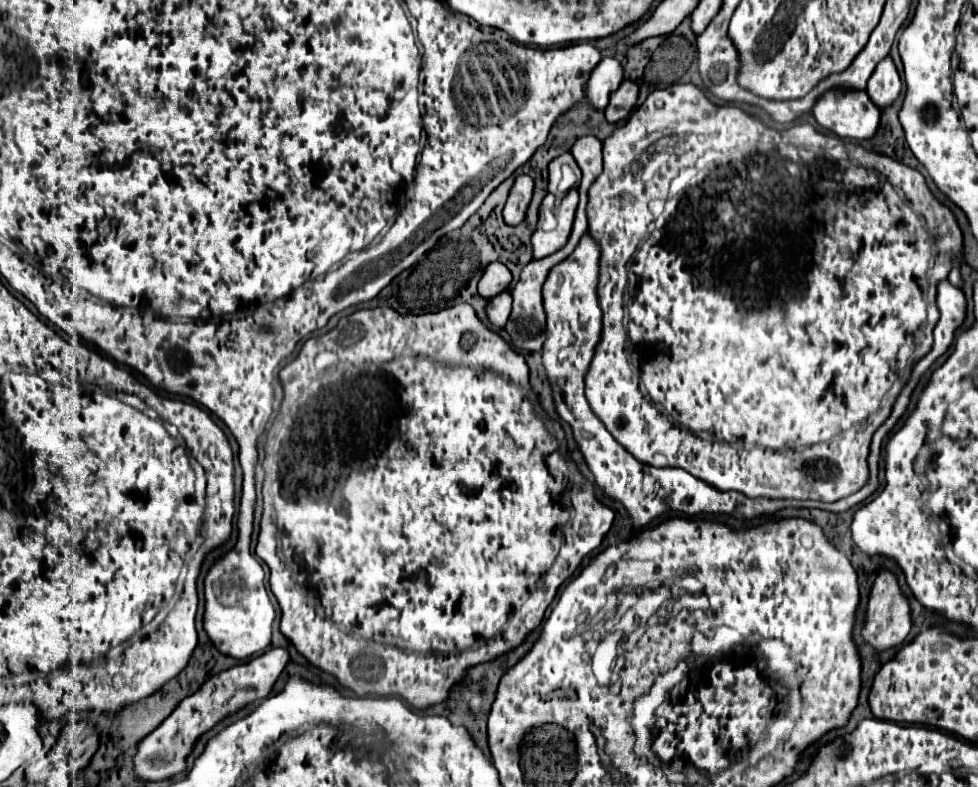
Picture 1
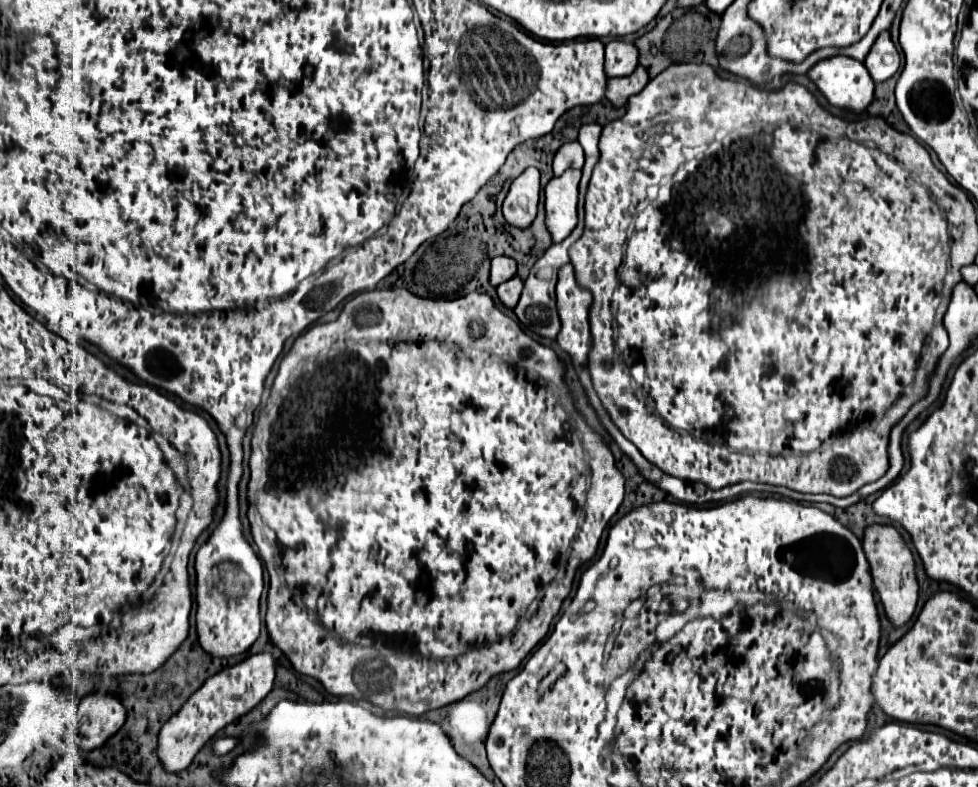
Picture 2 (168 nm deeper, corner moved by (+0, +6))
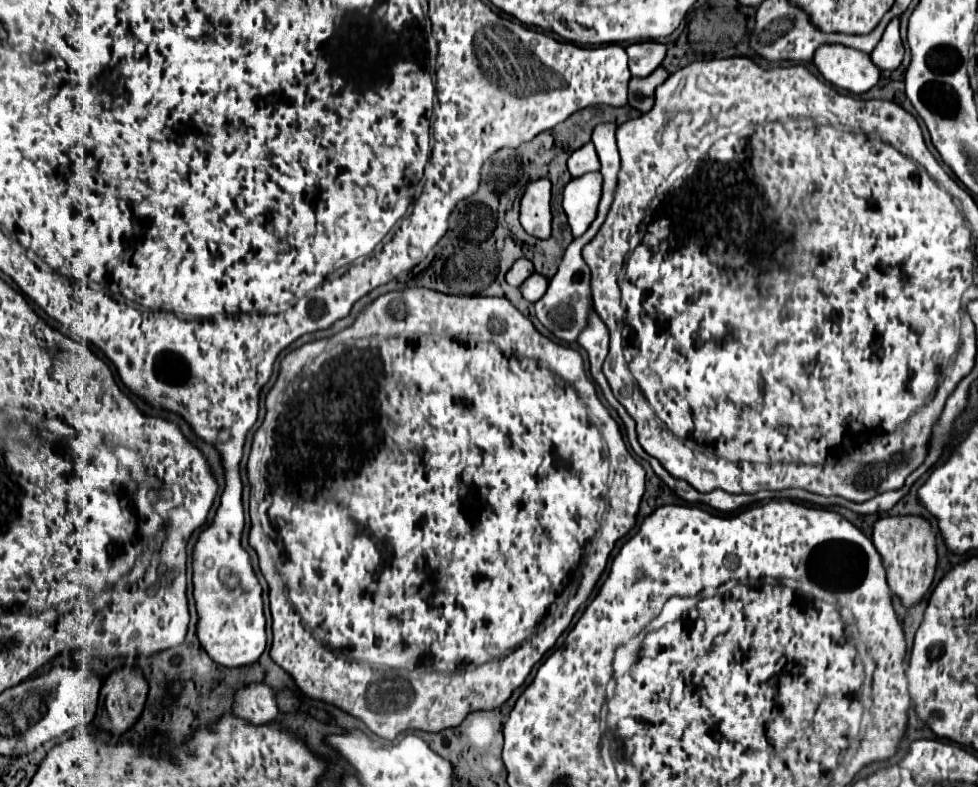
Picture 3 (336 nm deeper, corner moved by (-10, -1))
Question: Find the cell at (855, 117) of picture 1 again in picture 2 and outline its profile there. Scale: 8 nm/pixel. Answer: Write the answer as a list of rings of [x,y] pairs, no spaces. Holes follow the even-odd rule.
[[[844,55],[816,63],[816,67],[808,71],[808,77],[834,107],[862,111],[874,95],[874,81],[868,69],[860,61]]]

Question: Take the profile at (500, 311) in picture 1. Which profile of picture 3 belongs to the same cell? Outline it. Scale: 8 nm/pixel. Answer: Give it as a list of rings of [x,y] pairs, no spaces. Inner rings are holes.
[[[532,274],[532,276],[528,276],[526,280],[524,280],[524,284],[520,286],[520,292],[522,292],[522,298],[524,300],[528,300],[528,302],[538,302],[542,296],[544,296],[544,292],[546,292],[546,288],[548,288],[548,280],[542,276],[542,274]]]

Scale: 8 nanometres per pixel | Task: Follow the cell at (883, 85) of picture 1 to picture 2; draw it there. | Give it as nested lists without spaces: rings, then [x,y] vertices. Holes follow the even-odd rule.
[[[882,31],[878,35],[868,57],[864,59],[864,65],[866,65],[866,69],[870,71],[870,75],[876,83],[890,79],[898,71],[900,55],[898,55],[888,31]]]

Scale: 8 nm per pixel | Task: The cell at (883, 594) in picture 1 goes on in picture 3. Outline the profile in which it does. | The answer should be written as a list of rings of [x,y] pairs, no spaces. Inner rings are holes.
[[[894,516],[880,518],[874,524],[872,542],[882,556],[882,564],[888,574],[890,590],[900,598],[906,610],[918,606],[928,592],[934,570],[936,570],[936,540],[930,530],[930,524],[918,516]]]

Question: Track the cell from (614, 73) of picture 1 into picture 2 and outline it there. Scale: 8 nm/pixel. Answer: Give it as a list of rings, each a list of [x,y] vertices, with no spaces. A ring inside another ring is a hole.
[[[610,41],[606,45],[606,75],[630,75],[638,67],[638,49],[632,41]]]

